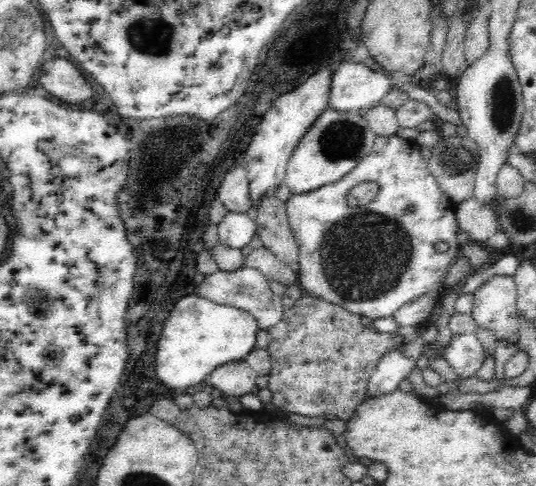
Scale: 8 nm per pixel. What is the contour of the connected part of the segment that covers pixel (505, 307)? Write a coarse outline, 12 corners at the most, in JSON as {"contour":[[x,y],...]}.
{"contour":[[513,276],[481,283],[471,314],[497,341],[517,345]]}

